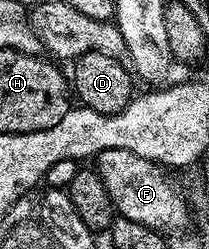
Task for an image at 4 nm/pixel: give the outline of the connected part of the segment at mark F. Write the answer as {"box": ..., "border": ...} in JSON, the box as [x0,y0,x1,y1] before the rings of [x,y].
{"box":[96,149,186,231],"border":[[[112,149],[98,154],[96,168],[115,210],[134,223],[144,223],[144,227],[167,231],[178,225],[186,217],[186,197],[178,190],[178,185],[169,177],[167,170],[156,161],[149,161],[133,151]]]}

